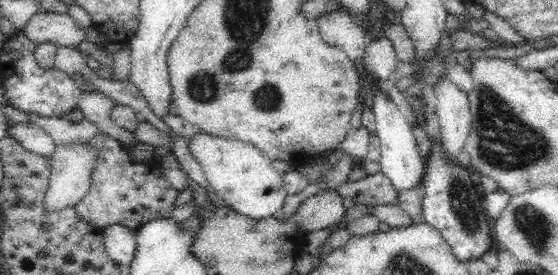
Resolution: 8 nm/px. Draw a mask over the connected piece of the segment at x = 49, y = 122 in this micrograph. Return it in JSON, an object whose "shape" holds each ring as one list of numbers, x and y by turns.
{"shape":[[29,115,32,124,39,125,53,142,60,145,92,141,98,134,103,133,89,119,82,118,78,123,70,123,62,118,42,118,40,115]]}

